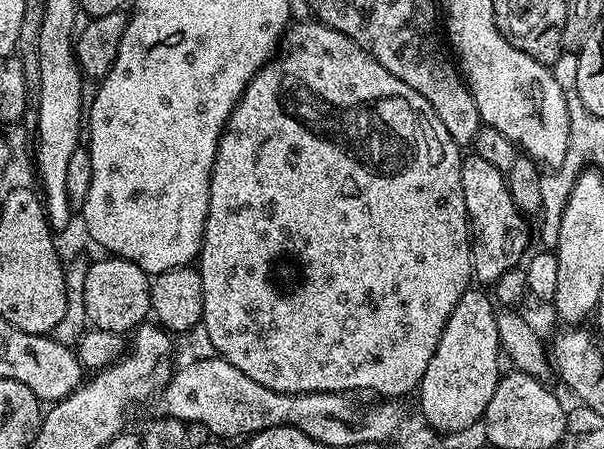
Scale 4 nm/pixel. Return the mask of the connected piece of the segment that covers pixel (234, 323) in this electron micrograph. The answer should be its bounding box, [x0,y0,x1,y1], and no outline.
[197,21,473,400]

